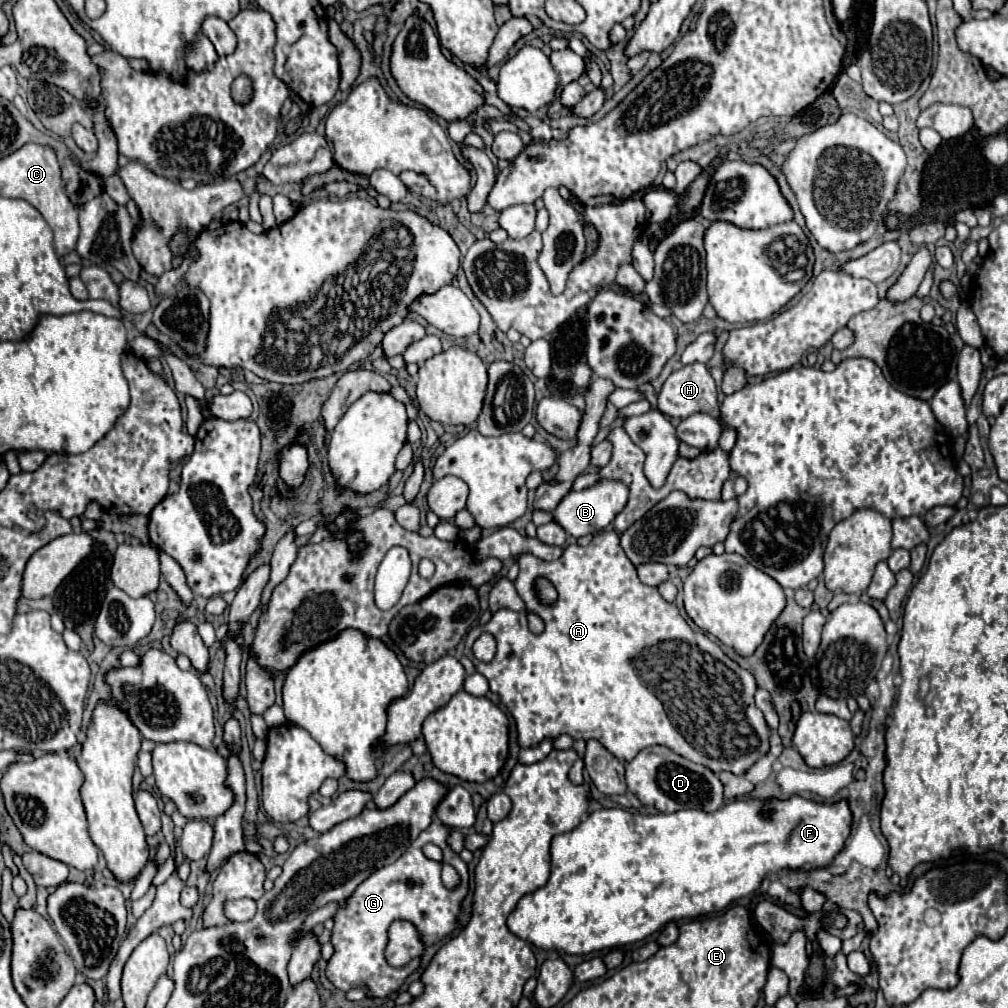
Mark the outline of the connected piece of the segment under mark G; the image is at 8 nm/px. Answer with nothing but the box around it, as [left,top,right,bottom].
[326,821,470,999]

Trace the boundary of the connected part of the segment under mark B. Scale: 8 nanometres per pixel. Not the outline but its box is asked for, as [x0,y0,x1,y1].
[554,479,628,537]

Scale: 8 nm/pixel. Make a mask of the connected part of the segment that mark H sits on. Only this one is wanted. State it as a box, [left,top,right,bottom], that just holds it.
[658,363,720,419]

